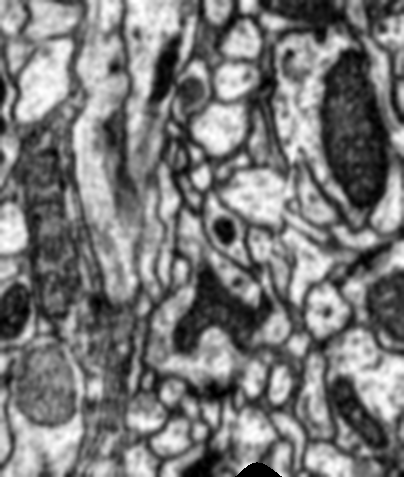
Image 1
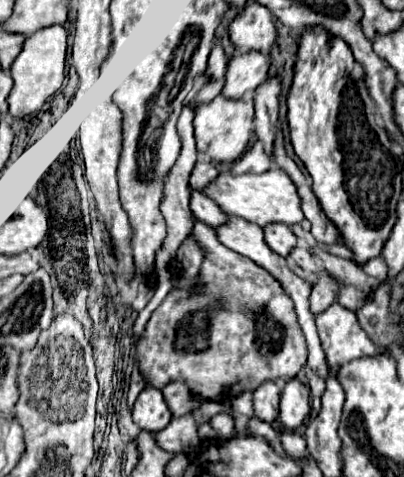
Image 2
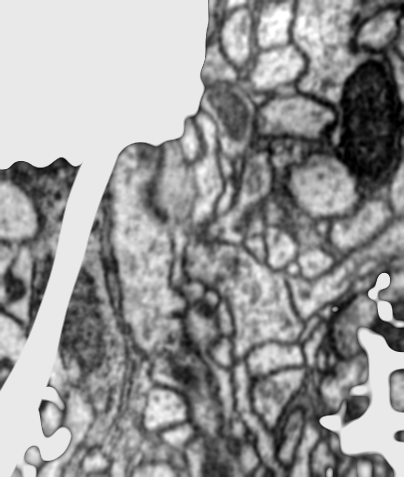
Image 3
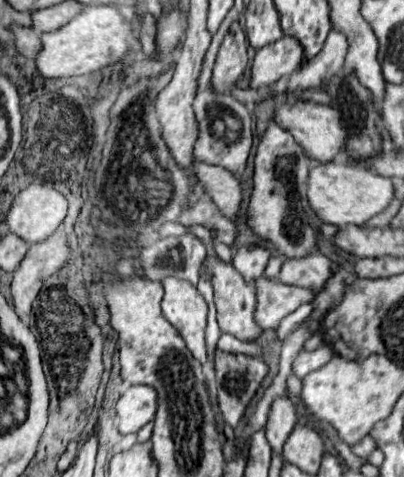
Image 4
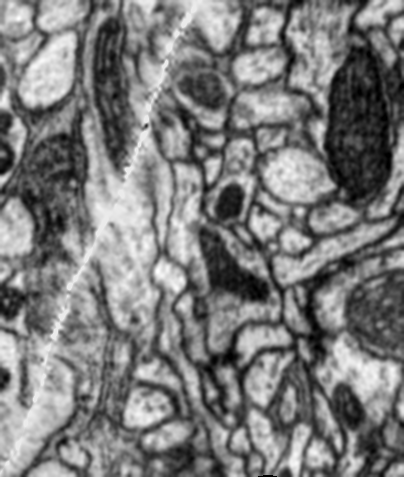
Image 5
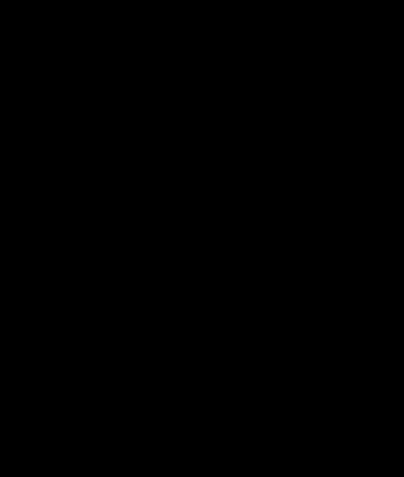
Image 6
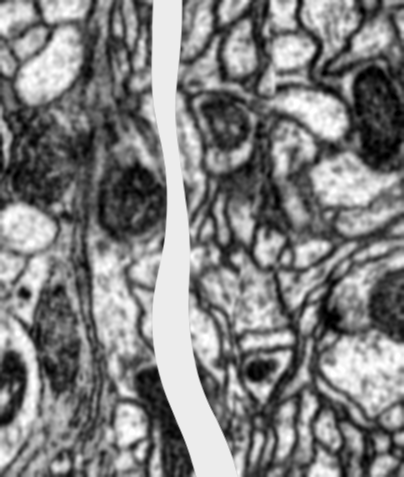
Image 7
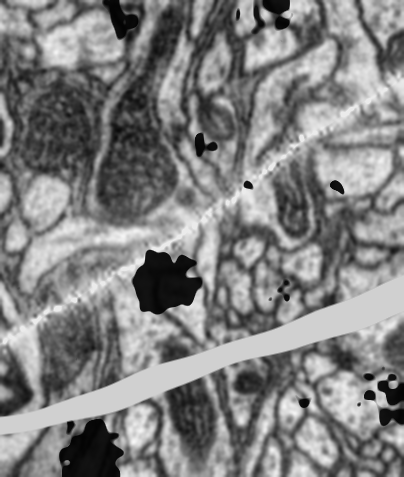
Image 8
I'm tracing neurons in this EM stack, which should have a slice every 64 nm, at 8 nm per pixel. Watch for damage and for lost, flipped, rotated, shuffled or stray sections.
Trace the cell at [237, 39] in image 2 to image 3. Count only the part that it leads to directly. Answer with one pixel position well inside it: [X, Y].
[273, 29]

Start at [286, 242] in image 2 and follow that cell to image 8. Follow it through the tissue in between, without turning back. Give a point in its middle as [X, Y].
[251, 249]

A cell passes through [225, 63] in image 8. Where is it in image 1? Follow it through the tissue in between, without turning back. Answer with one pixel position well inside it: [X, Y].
[218, 8]

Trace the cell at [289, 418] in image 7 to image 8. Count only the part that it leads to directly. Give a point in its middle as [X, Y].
[271, 469]

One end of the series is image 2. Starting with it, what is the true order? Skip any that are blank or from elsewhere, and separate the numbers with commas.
2, 1, 5, 3, 7, 4, 8

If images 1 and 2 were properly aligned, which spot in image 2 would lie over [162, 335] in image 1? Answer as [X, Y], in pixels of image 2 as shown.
[165, 330]

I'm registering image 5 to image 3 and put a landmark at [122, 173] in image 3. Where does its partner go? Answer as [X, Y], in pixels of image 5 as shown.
[101, 179]

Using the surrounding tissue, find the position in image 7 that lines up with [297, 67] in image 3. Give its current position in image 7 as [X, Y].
[304, 55]

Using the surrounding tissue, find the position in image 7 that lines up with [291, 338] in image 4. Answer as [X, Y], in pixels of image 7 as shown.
[305, 323]

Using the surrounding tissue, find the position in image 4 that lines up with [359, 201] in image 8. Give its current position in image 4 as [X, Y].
[369, 226]

